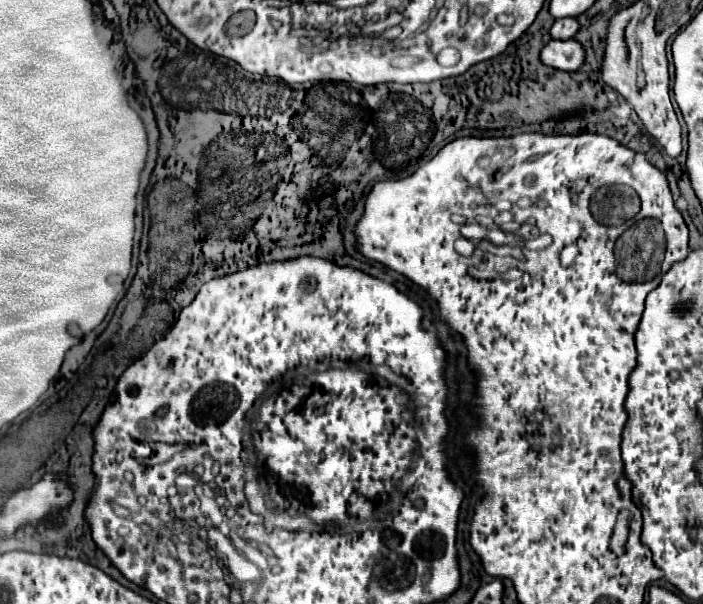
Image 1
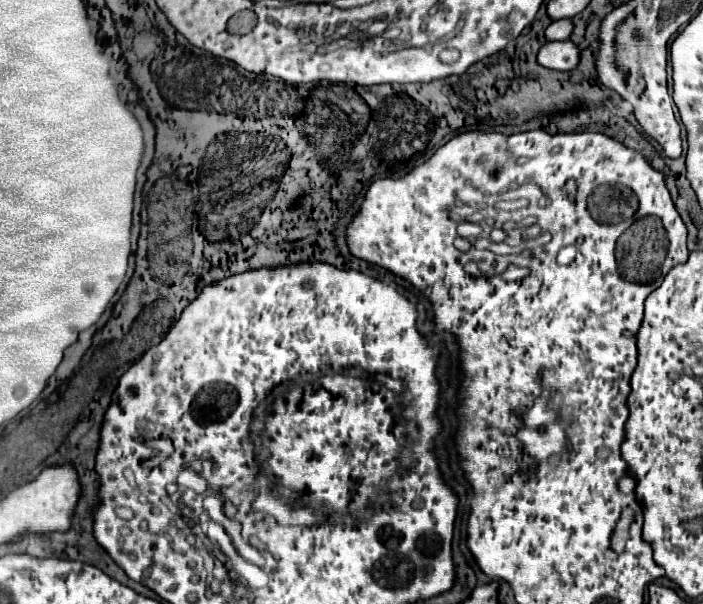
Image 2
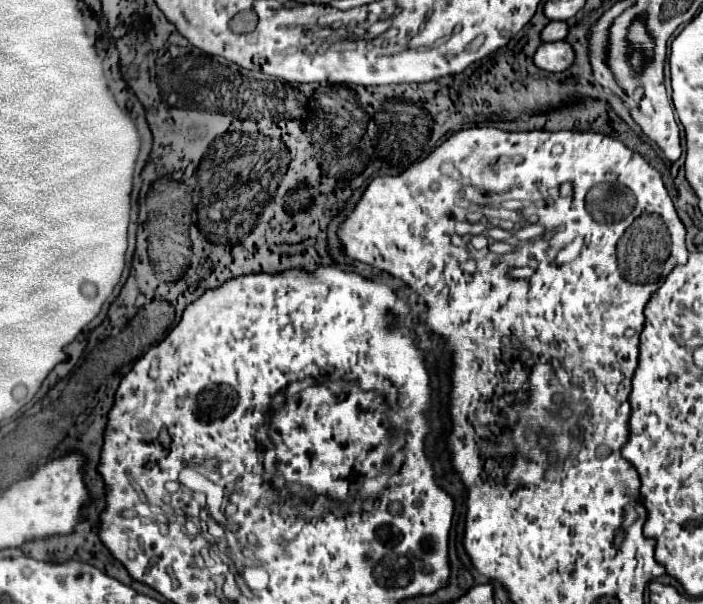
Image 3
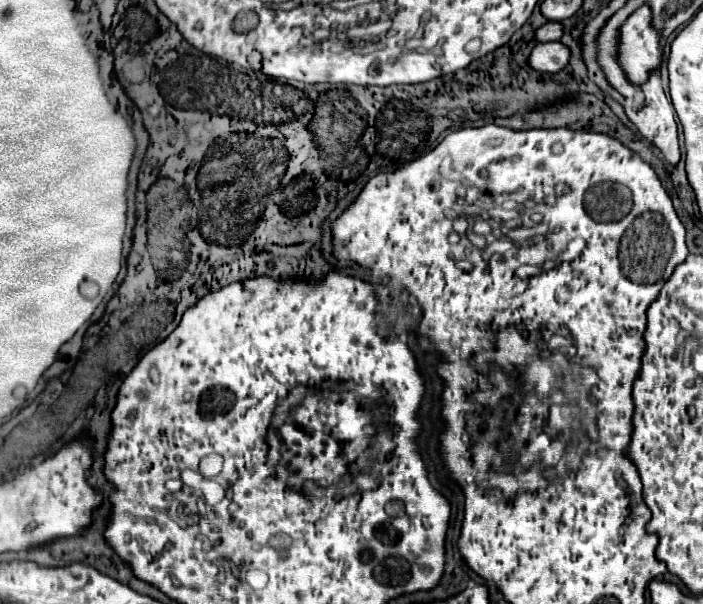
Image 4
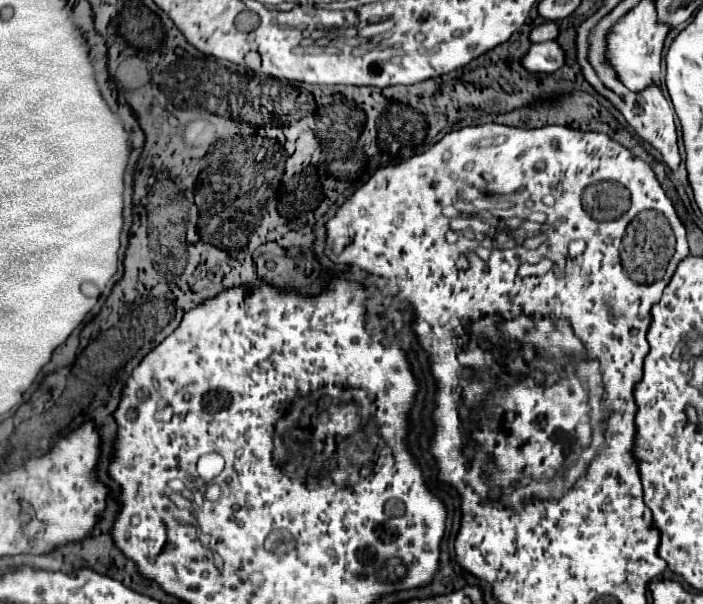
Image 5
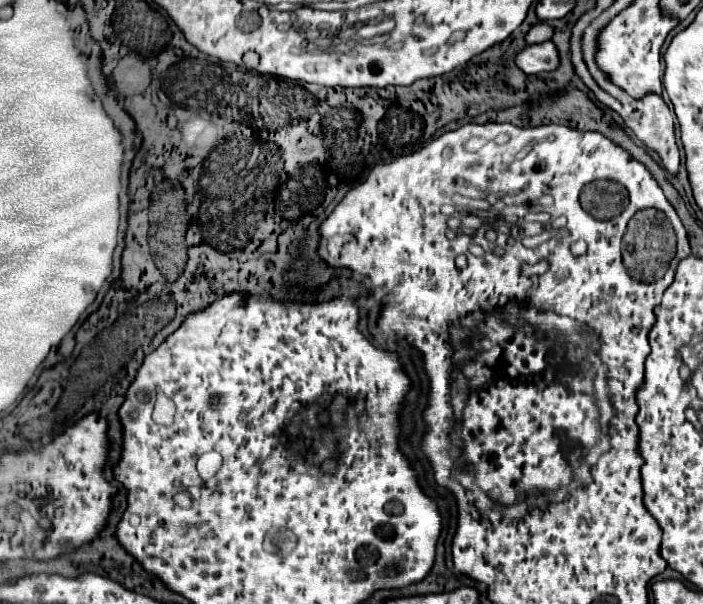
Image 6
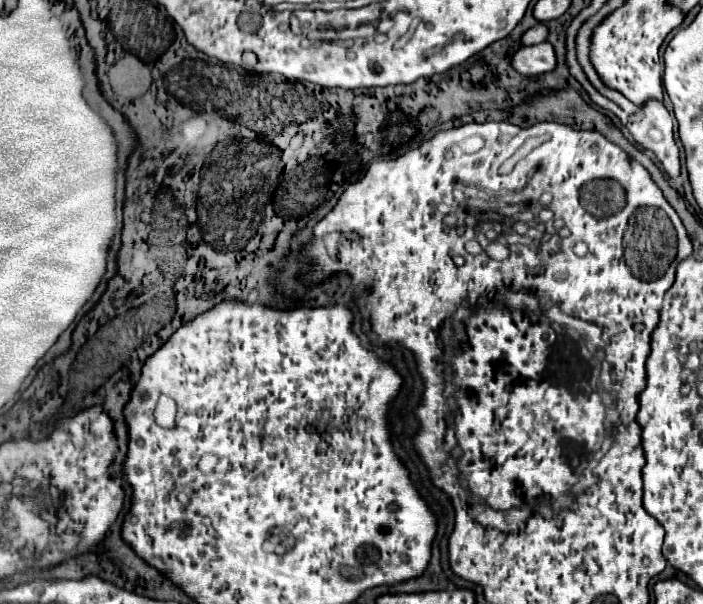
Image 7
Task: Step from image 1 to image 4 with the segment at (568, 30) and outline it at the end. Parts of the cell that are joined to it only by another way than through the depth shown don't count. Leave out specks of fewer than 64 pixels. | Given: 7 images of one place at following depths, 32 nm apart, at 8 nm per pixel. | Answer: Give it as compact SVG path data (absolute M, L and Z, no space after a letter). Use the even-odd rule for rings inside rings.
M546 22L540 30L536 30L536 40L538 42L560 40L562 36L564 36L564 26L560 22Z

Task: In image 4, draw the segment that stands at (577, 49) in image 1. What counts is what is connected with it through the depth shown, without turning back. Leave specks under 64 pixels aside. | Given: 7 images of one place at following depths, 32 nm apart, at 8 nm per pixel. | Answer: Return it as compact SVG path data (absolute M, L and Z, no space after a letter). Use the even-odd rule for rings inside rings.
M546 42L546 44L536 44L532 56L530 56L530 64L532 68L536 68L538 72L560 72L568 66L570 62L570 48L562 42Z

